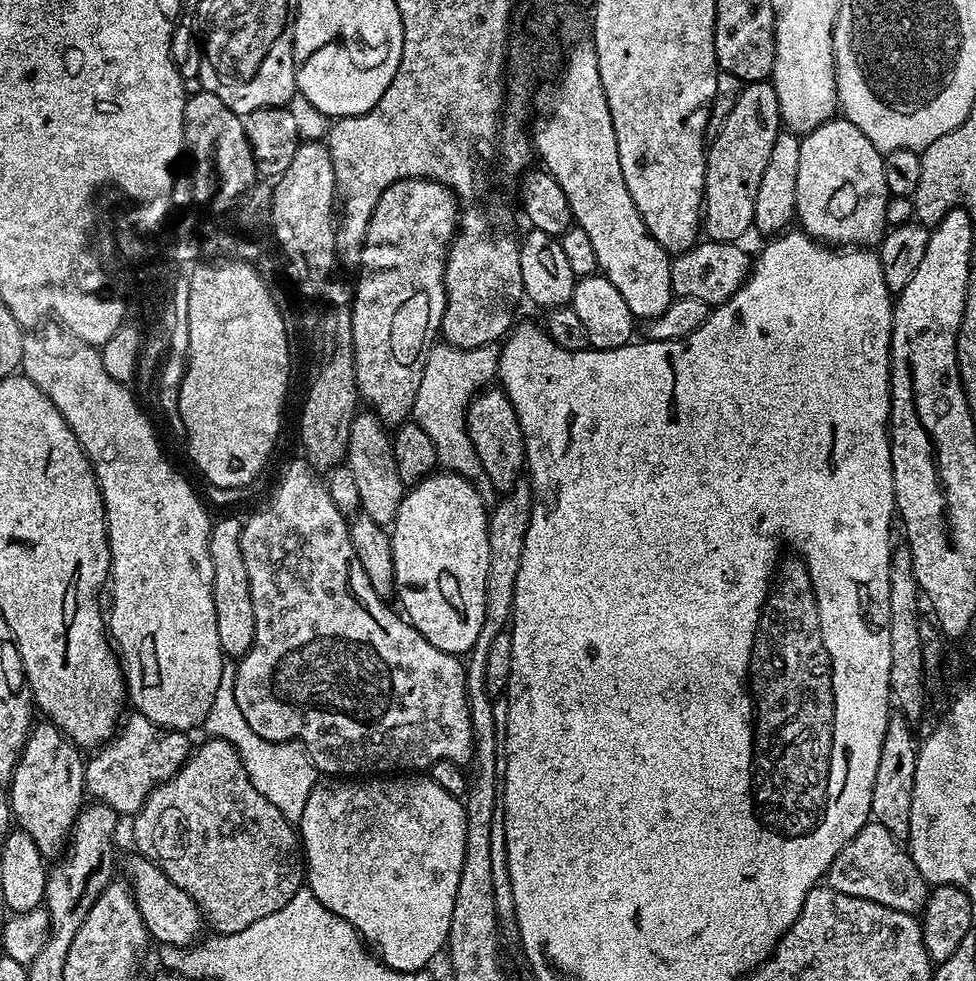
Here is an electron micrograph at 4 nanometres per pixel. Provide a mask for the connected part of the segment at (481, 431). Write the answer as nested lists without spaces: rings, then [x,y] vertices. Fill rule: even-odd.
[[[492,386],[483,392],[477,392],[475,398],[468,403],[468,433],[482,462],[482,470],[490,478],[497,493],[509,492],[521,483],[522,473],[526,468],[524,435],[510,398],[499,387]]]

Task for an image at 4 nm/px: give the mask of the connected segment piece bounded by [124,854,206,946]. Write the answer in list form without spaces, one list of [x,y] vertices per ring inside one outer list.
[[[132,854],[125,862],[124,868],[128,871],[127,879],[130,881],[132,896],[142,914],[146,930],[155,943],[157,940],[157,945],[188,946],[201,939],[200,927],[205,927],[206,924],[204,914],[194,902],[194,898],[186,894],[186,890],[174,886],[174,882],[166,878],[161,868],[145,856]]]

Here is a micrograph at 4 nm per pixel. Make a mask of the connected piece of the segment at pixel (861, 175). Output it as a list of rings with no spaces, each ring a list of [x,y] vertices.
[[[833,118],[820,124],[801,139],[798,150],[798,186],[796,187],[796,220],[799,227],[814,240],[829,246],[876,246],[886,233],[886,206],[890,193],[886,186],[884,156],[874,142],[854,126],[854,122]]]

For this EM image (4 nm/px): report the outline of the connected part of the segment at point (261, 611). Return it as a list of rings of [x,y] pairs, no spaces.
[[[307,459],[292,460],[288,469],[280,476],[268,505],[261,512],[253,514],[249,520],[243,521],[242,559],[246,562],[246,578],[250,578],[250,599],[254,602],[254,642],[245,656],[239,657],[234,671],[234,698],[238,698],[238,710],[242,710],[242,718],[258,734],[267,740],[277,742],[299,742],[308,751],[308,756],[316,765],[317,773],[327,774],[332,778],[352,778],[357,774],[392,774],[400,764],[400,748],[420,748],[420,760],[424,766],[431,766],[436,760],[449,760],[461,766],[472,763],[474,750],[474,734],[468,709],[468,691],[464,685],[464,664],[459,655],[438,650],[438,646],[430,646],[426,638],[417,628],[412,627],[407,619],[395,607],[389,606],[382,597],[374,594],[374,586],[370,586],[370,578],[366,578],[366,570],[362,570],[362,562],[358,562],[358,554],[354,554],[354,546],[348,533],[349,521],[334,506],[334,498],[330,498],[328,485],[318,477],[317,469]]]

